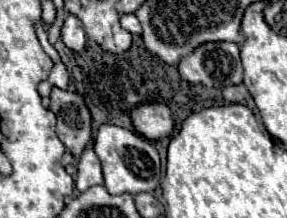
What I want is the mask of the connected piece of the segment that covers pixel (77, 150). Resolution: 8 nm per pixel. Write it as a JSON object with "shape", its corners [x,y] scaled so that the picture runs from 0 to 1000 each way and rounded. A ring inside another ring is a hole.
{"shape":[[[181,404],[174,505],[195,523],[202,633],[258,725],[279,725],[321,642],[321,532],[293,450],[265,422]]]}

